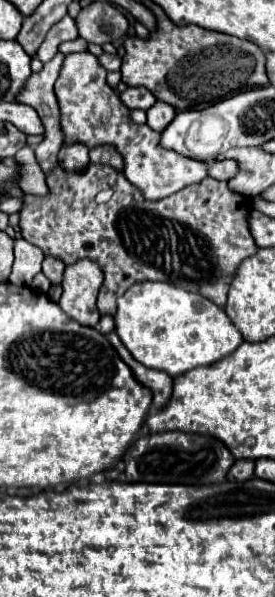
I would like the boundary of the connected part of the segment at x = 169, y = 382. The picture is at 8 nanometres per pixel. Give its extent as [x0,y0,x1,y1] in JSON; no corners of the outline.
[107,331,173,409]

